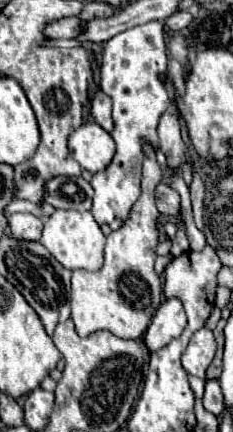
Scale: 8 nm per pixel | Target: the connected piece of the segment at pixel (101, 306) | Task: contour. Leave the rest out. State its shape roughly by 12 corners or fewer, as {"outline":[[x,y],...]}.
{"outline":[[150,143],[142,195],[106,237],[102,269],[72,273],[80,337],[144,335],[162,303],[154,273],[162,179]]}

